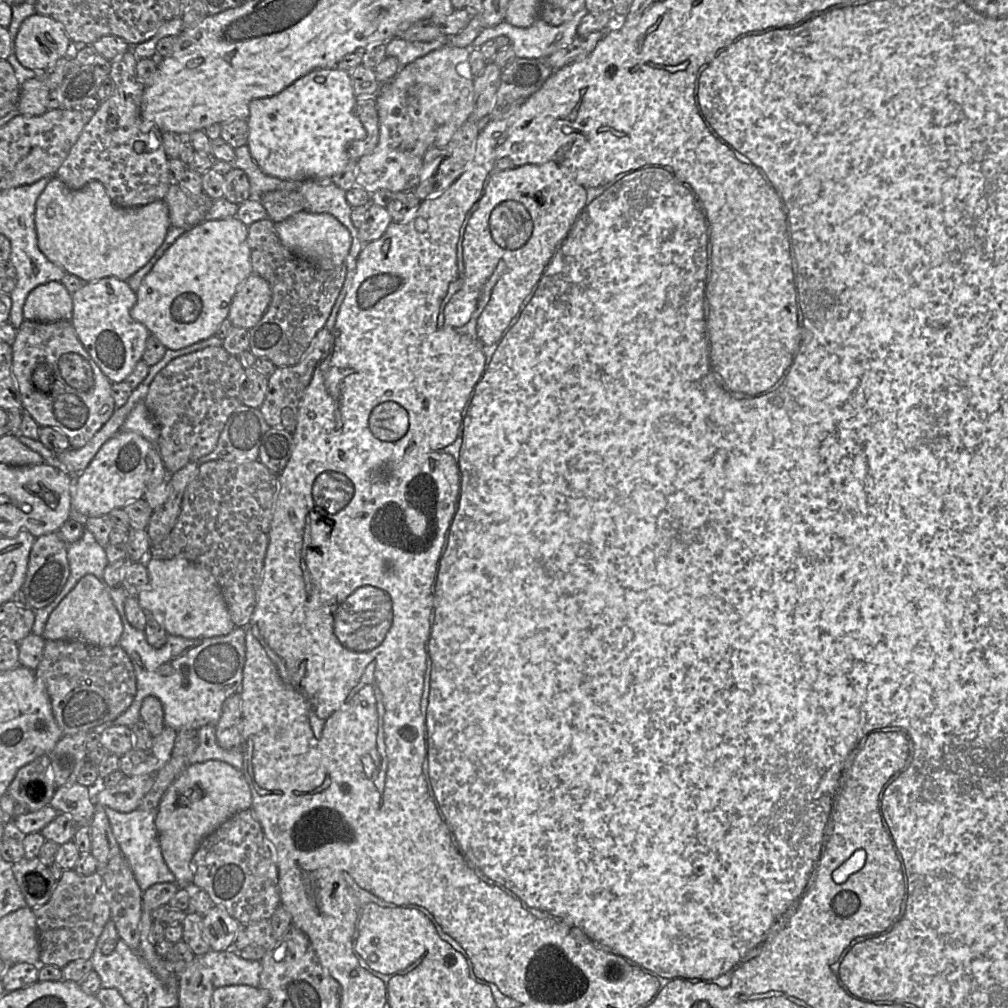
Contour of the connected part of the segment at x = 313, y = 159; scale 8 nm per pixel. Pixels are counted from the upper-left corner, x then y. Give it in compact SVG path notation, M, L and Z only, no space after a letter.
M337 67L311 71L276 95L250 101L250 155L263 172L282 180L331 179L349 162L350 143L366 137L356 106L348 73Z

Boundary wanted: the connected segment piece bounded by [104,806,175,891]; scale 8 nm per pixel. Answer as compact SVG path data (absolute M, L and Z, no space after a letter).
M104 806L115 840L134 874L141 891L147 890L156 883L175 883L175 877L165 863L155 827L157 808L151 810L136 809L128 813L115 811Z

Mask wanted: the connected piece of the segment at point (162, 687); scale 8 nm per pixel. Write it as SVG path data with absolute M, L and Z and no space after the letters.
M122 585L111 587L109 589L109 595L123 624L123 631L118 645L124 649L132 662L136 677L136 694L132 704L116 719L95 726L91 730L100 735L106 728L112 726L123 725L130 728L141 719L141 704L143 699L147 696L155 696L159 699L163 707L164 725L173 728L176 732L182 729L198 730L206 724L216 726L221 715L224 701L230 695L239 691L242 683L246 656L245 627L235 627L227 635L201 639L187 639L168 634L165 644L161 648L156 649L148 644L144 630L135 629L127 620L125 614L125 599L128 595Z

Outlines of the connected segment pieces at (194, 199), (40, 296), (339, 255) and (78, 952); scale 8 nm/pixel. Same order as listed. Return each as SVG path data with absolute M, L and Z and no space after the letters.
M170 184L163 200L168 206L171 226L185 230L203 222L213 204L213 199L205 192L192 195L183 191L179 184Z
M60 281L36 286L23 306L24 319L38 322L71 321L72 312L72 295Z
M297 212L275 223L281 243L294 255L322 269L333 269L345 263L351 248L351 235L334 216L327 213Z
M74 870L62 871L50 899L31 909L38 930L40 966L53 965L60 969L76 960L90 960L97 941L110 920L105 887L97 872L84 876Z

